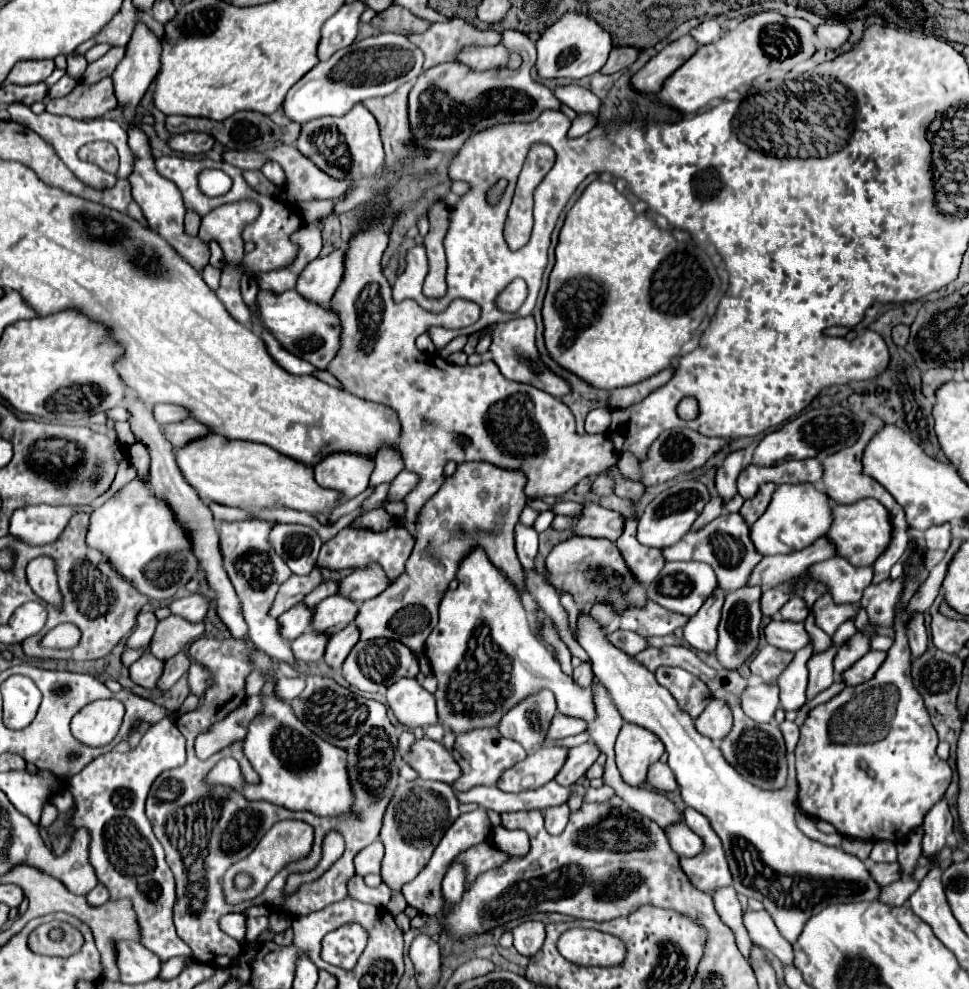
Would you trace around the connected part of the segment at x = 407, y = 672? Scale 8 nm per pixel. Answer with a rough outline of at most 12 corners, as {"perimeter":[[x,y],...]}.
{"perimeter":[[360,640],[342,678],[378,692],[420,672],[404,644]]}

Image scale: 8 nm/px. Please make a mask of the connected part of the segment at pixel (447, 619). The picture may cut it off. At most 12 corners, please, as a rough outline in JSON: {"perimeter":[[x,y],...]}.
{"perimeter":[[480,546],[424,648],[440,722],[496,726],[542,688],[594,722]]}

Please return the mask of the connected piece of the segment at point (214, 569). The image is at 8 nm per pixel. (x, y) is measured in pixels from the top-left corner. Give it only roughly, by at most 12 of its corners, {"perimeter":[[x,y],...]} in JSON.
{"perimeter":[[138,398],[132,430],[150,450],[150,484],[188,526],[234,638],[248,638],[240,600],[222,568],[212,512],[188,486],[174,446]]}

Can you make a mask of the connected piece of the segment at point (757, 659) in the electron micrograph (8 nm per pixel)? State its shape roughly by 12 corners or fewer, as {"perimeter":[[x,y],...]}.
{"perimeter":[[764,646],[750,670],[774,684],[794,658],[776,646]]}

